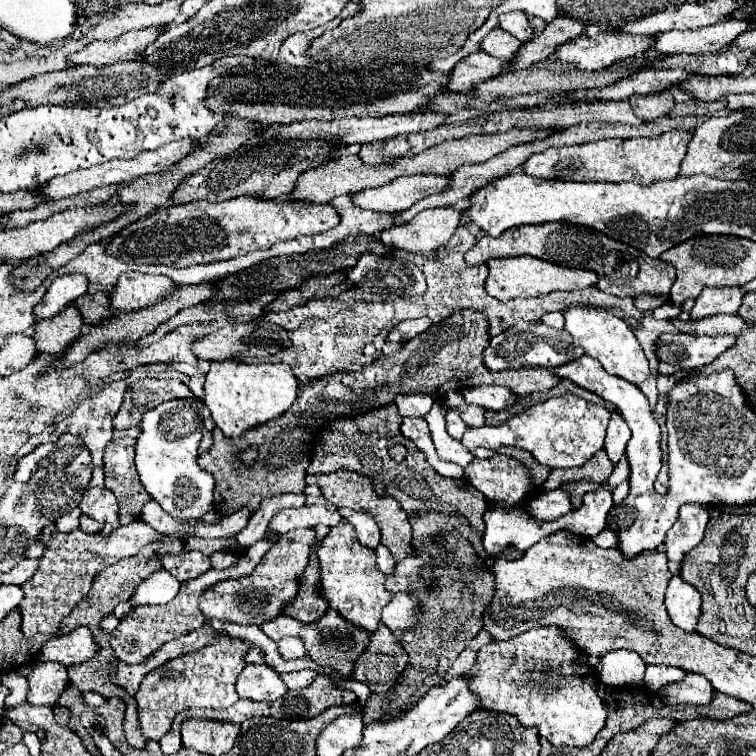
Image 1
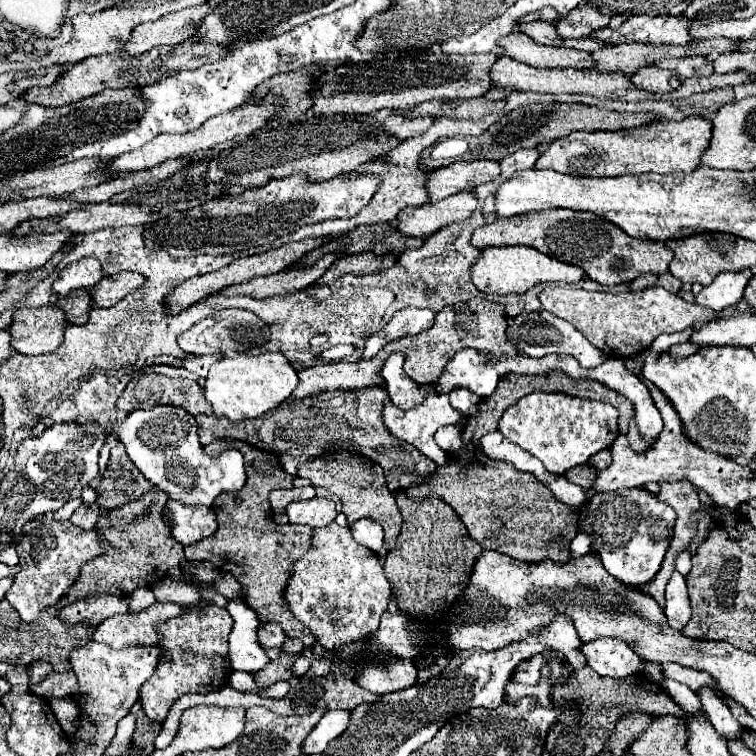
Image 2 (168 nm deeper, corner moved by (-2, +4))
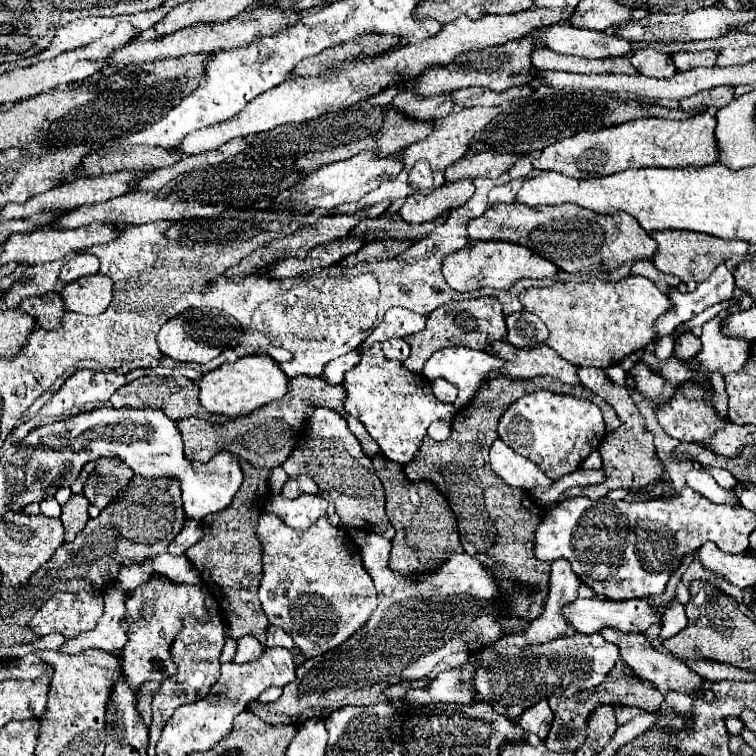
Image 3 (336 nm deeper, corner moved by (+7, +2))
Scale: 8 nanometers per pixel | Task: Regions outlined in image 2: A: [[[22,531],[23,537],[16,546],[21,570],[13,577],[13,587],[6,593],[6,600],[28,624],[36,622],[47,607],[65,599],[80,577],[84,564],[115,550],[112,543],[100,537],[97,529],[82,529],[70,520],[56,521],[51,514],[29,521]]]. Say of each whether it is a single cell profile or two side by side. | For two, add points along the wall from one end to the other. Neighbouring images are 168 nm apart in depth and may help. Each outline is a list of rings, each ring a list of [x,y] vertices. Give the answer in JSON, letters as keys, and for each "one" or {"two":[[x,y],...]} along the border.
{"A":"one"}

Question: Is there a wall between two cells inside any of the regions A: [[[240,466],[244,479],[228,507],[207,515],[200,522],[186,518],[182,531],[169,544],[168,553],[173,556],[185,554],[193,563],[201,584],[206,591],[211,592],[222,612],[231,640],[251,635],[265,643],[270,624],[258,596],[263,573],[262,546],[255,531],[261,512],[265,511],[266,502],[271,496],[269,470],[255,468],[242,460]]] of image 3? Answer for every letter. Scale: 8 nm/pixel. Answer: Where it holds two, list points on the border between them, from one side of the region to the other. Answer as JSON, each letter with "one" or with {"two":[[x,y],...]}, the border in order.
{"A":{"two":[[200,522],[202,537],[184,553]]}}

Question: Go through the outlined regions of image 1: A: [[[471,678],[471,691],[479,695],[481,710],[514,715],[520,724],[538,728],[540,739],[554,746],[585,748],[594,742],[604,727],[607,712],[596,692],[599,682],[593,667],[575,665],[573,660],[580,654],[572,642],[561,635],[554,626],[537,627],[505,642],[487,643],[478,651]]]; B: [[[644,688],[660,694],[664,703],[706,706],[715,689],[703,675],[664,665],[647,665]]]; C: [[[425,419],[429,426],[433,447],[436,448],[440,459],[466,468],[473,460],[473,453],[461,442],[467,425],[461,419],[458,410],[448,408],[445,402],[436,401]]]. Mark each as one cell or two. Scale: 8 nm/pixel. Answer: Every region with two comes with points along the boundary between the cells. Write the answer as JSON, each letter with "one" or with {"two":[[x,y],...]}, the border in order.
{"A":"one","B":{"two":[[687,672],[681,681],[671,683],[655,691]]},"C":{"two":[[449,408],[444,415],[445,428],[452,437],[460,440]]}}

